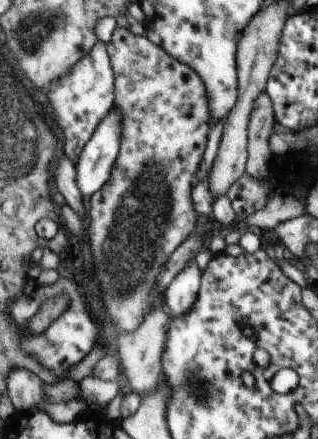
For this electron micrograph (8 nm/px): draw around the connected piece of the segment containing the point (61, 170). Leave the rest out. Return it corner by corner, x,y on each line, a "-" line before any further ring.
61,153
55,165
55,188
61,194
65,203
81,219
85,215
79,190
74,182
74,165
64,153

